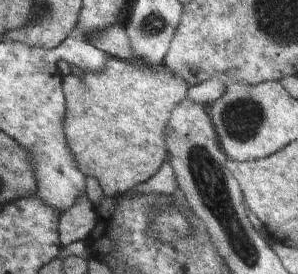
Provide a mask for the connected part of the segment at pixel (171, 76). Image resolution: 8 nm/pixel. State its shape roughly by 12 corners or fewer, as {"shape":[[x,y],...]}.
{"shape":[[112,57],[70,67],[62,127],[116,198],[163,171],[186,81]]}

